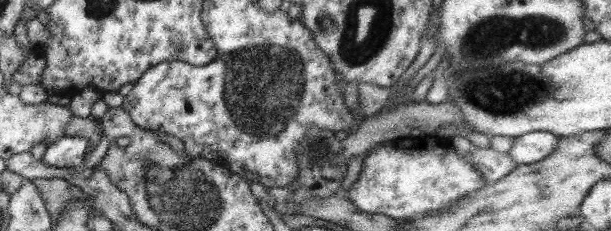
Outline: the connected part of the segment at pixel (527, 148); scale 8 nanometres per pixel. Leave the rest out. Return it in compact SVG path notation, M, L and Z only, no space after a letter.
M547 132L524 133L514 139L507 155L519 165L544 160L554 149L560 138Z

